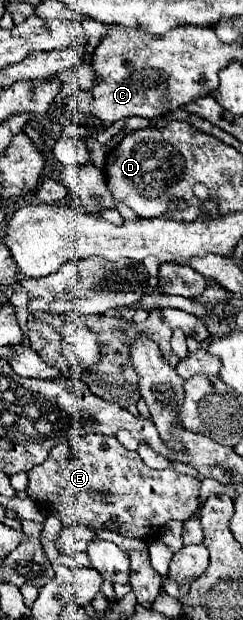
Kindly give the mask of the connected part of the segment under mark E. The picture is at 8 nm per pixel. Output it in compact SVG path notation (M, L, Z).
M91 433L85 437L75 437L71 441L59 443L51 449L47 461L33 467L27 475L29 475L29 485L25 489L27 497L43 505L44 510L49 508L52 513L57 513L63 527L69 527L71 523L83 523L91 529L109 529L123 537L145 541L157 540L157 531L167 521L171 519L187 521L199 507L197 495L201 481L197 477L177 475L173 469L151 469L141 461L137 451L125 449L115 437L107 435Z

